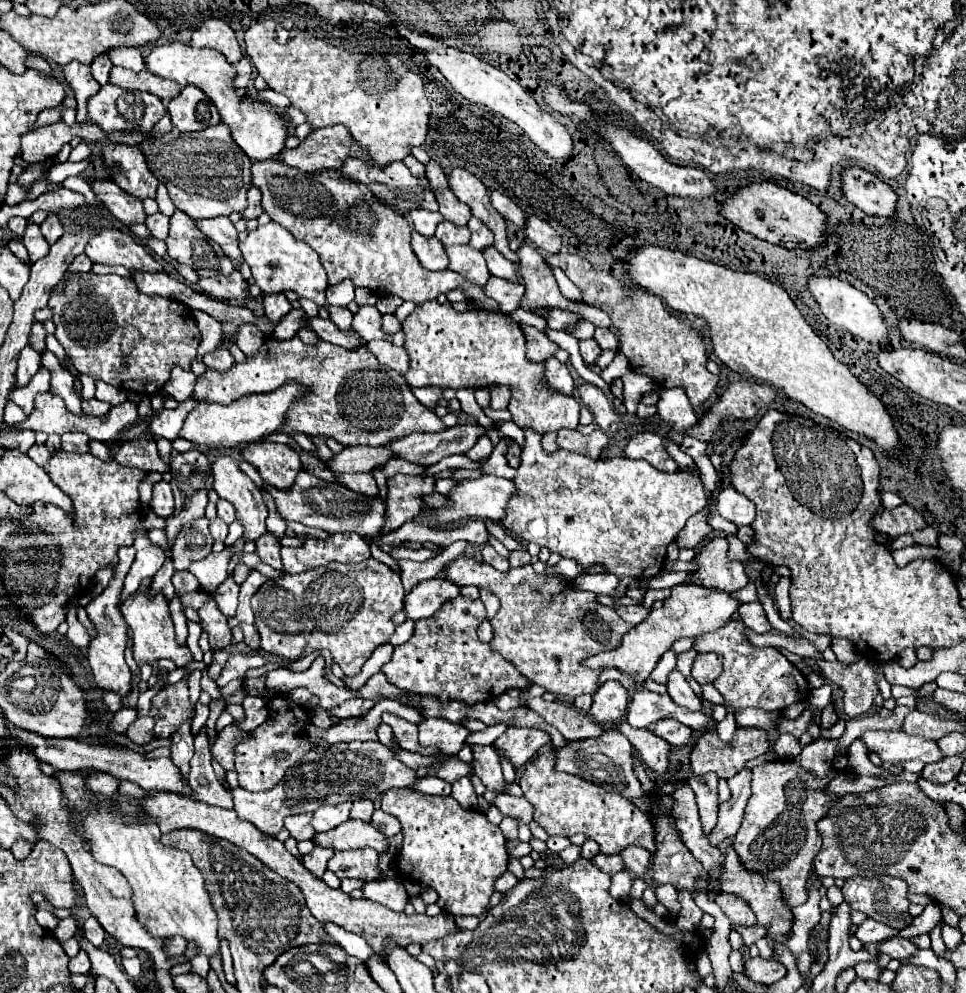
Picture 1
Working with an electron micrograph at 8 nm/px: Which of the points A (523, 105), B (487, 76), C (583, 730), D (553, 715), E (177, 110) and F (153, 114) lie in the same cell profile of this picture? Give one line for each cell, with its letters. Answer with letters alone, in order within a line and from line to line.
A B
C D
E
F

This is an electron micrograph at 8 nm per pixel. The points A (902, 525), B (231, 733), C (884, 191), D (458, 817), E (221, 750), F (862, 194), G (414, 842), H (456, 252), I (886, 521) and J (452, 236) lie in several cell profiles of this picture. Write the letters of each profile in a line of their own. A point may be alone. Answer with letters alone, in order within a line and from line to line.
A I
B E
C F
D G
H
J

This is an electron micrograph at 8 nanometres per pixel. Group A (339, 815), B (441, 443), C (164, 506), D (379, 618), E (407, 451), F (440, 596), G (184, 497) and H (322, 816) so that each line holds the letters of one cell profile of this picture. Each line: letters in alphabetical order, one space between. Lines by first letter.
A H
B E
C
D
F
G

